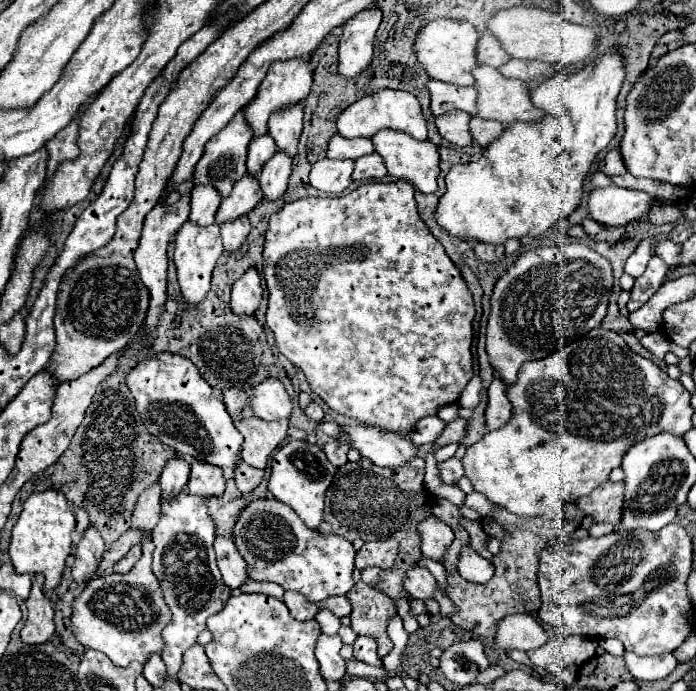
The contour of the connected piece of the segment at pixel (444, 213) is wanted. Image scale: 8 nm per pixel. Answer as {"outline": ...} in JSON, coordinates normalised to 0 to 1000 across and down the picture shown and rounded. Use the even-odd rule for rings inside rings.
{"outline":[[[878,72],[875,78],[864,81],[858,90],[841,96],[835,104],[829,107],[809,107],[803,104],[800,110],[795,110],[792,116],[783,116],[774,127],[769,127],[763,133],[763,145],[769,148],[772,156],[783,159],[786,162],[786,171],[780,171],[777,177],[743,177],[743,179],[734,179],[723,188],[723,194],[708,203],[708,208],[703,208],[697,214],[697,220],[691,223],[688,232],[682,234],[671,234],[671,237],[659,237],[659,240],[651,240],[645,246],[645,252],[639,255],[639,266],[642,266],[642,275],[636,281],[636,287],[631,289],[631,298],[625,304],[625,315],[628,321],[654,344],[659,347],[671,347],[671,350],[694,350],[694,353],[708,353],[708,356],[717,356],[717,353],[726,353],[731,344],[751,344],[751,342],[777,342],[783,339],[786,333],[792,333],[806,313],[820,313],[832,295],[835,295],[835,287],[838,287],[838,263],[841,258],[846,255],[846,246],[849,246],[849,237],[852,232],[872,214],[872,208],[878,205],[878,200],[884,197],[886,191],[886,177],[884,177],[884,145],[886,145],[886,136],[889,136],[889,127],[892,127],[892,119],[895,119],[895,87],[889,81],[886,72]]]}

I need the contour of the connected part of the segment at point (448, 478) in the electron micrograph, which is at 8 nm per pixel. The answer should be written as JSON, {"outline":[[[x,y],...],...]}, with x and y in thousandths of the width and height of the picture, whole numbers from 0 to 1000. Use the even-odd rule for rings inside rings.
{"outline":[[[645,663],[631,671],[631,683],[639,700],[657,700],[665,692],[665,674],[657,663]]]}

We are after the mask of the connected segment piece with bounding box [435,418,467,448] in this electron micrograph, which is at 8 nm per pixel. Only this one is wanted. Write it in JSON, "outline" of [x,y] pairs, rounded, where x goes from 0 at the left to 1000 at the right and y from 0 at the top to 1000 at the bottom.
{"outline":[[[657,605],[654,611],[642,614],[642,619],[636,622],[636,628],[634,628],[631,640],[625,643],[625,648],[636,645],[636,643],[662,643],[668,631],[671,631],[671,608]]]}

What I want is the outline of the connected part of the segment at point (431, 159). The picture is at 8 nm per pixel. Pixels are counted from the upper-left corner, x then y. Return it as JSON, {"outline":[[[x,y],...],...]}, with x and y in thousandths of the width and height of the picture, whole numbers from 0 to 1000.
{"outline":[[[545,188],[536,200],[539,217],[550,226],[559,255],[570,258],[570,260],[582,260],[588,266],[593,266],[602,278],[608,281],[619,281],[628,275],[628,255],[631,255],[631,217],[625,208],[619,208],[616,203],[596,203],[588,194],[570,191],[570,188]]]}

